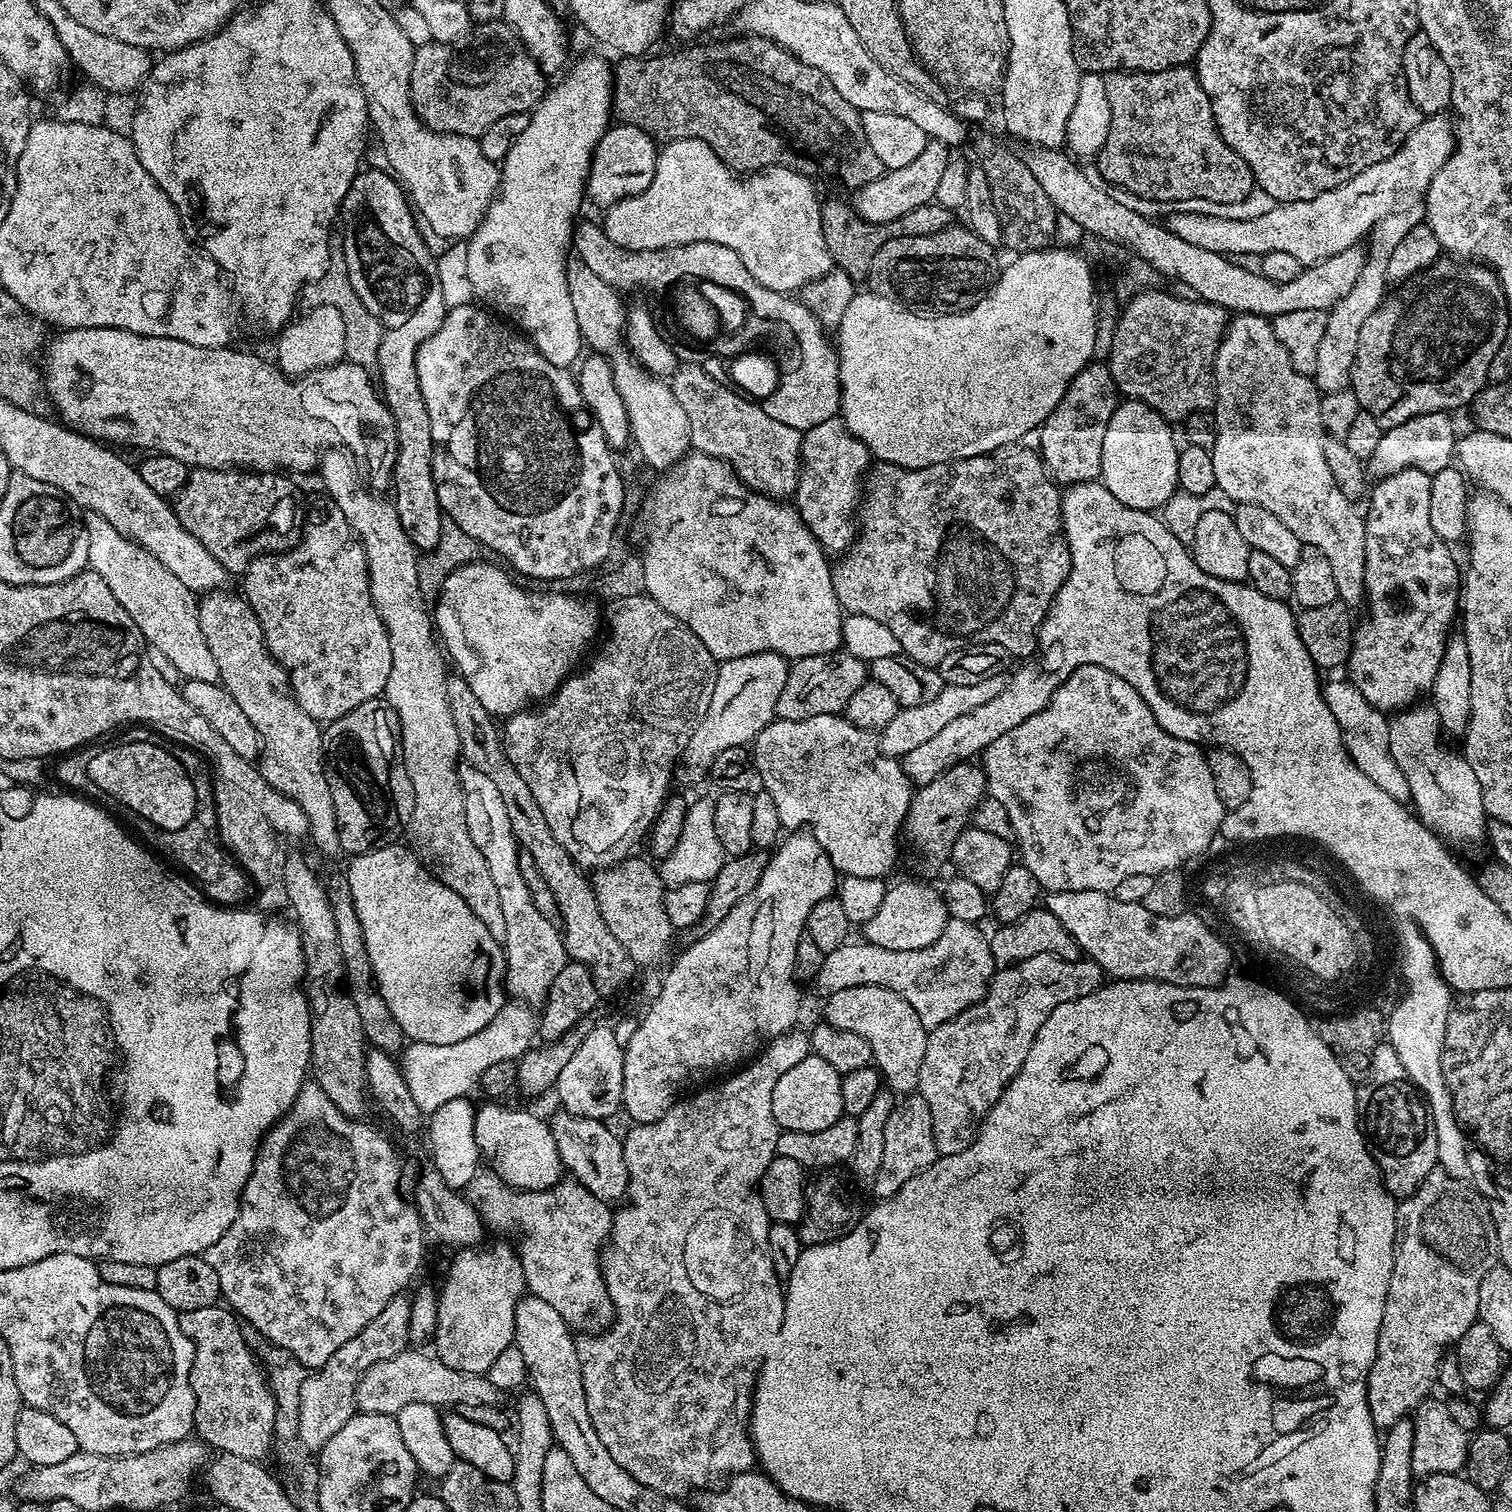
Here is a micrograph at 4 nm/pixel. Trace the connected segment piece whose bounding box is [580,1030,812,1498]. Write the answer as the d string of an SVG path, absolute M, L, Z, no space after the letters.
M793 1030L783 1032L781 1036L776 1036L769 1040L763 1048L760 1049L758 1055L747 1061L743 1066L737 1067L725 1080L720 1080L717 1084L712 1084L709 1088L704 1088L701 1092L693 1094L689 1100L685 1098L677 1099L670 1110L666 1110L666 1114L662 1114L662 1118L658 1118L649 1124L631 1125L632 1129L628 1133L623 1133L624 1141L624 1157L626 1158L626 1170L628 1171L628 1187L626 1189L626 1200L632 1204L628 1204L625 1208L617 1207L614 1215L611 1217L610 1235L600 1254L600 1270L604 1279L605 1290L608 1291L608 1301L613 1313L614 1319L610 1327L599 1333L588 1344L588 1352L583 1353L580 1365L582 1366L582 1386L586 1390L586 1410L590 1410L590 1422L594 1422L594 1430L598 1430L598 1438L602 1438L602 1446L606 1446L606 1450L610 1450L610 1458L614 1458L614 1462L618 1462L618 1466L622 1466L622 1470L626 1470L626 1474L630 1474L638 1482L642 1482L642 1486L646 1486L654 1492L659 1492L664 1498L684 1498L691 1488L704 1488L716 1475L727 1477L729 1474L738 1472L753 1471L754 1465L757 1463L756 1450L752 1447L752 1438L750 1435L750 1421L752 1418L752 1391L756 1389L756 1378L760 1374L760 1363L764 1360L764 1355L768 1352L768 1347L772 1345L776 1335L780 1333L780 1327L784 1321L784 1293L781 1277L776 1274L776 1267L772 1264L772 1251L768 1249L768 1225L770 1223L766 1214L766 1206L760 1197L760 1179L766 1170L766 1166L770 1166L772 1157L776 1155L776 1147L778 1146L778 1138L781 1134L781 1127L774 1118L774 1086L778 1086L778 1078L782 1078L782 1074L786 1074L786 1070L790 1070L790 1066L794 1066L798 1062L802 1062L802 1058L806 1058L812 1052L812 1041L809 1033Z

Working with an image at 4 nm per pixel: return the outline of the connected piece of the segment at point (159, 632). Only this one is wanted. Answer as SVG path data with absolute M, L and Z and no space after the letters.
M98 515L87 517L88 529L88 568L96 572L106 586L110 586L114 598L134 618L134 626L138 626L141 637L155 651L161 652L180 671L185 681L197 680L215 684L220 679L218 662L214 662L214 654L210 654L210 646L206 646L206 638L202 638L202 626L198 626L197 593L191 592L154 554L150 554L140 544L128 539L110 522Z

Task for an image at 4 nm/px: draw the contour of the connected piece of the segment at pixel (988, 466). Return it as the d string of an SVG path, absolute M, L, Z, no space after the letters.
M1009 446L987 456L962 458L925 468L903 468L897 464L877 463L866 476L866 491L862 496L864 525L860 532L858 528L854 543L837 559L841 559L837 564L835 561L832 568L832 581L841 609L848 614L866 615L882 622L883 626L888 626L901 642L903 655L920 664L939 666L946 654L959 652L969 644L997 644L1006 646L1006 650L1014 658L1031 657L1028 655L1031 652L1033 655L1038 648L1037 633L1040 631L1040 624L1046 618L1052 599L1070 574L1070 550L1064 537L1064 525L1060 522L1061 489L1048 475L1039 451L1035 447L1020 447L1024 446Z

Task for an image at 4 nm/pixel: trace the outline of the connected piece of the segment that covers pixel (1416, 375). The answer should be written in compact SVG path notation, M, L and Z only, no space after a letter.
M1440 284L1437 288L1422 293L1417 300L1412 300L1409 304L1403 304L1402 301L1392 300L1392 298L1385 299L1380 308L1374 310L1374 314L1370 314L1370 318L1366 318L1366 322L1362 322L1362 330L1358 334L1358 350L1350 377L1350 391L1358 398L1361 409L1369 412L1374 418L1378 418L1381 428L1385 430L1398 426L1402 422L1410 422L1410 418L1418 418L1422 414L1431 412L1452 414L1455 413L1455 408L1464 408L1467 404L1469 407L1489 383L1488 371L1490 362L1494 362L1494 354L1498 354L1498 350L1509 339L1507 311L1509 312L1509 309L1504 303L1503 295L1499 287L1496 286L1471 288L1468 284Z

